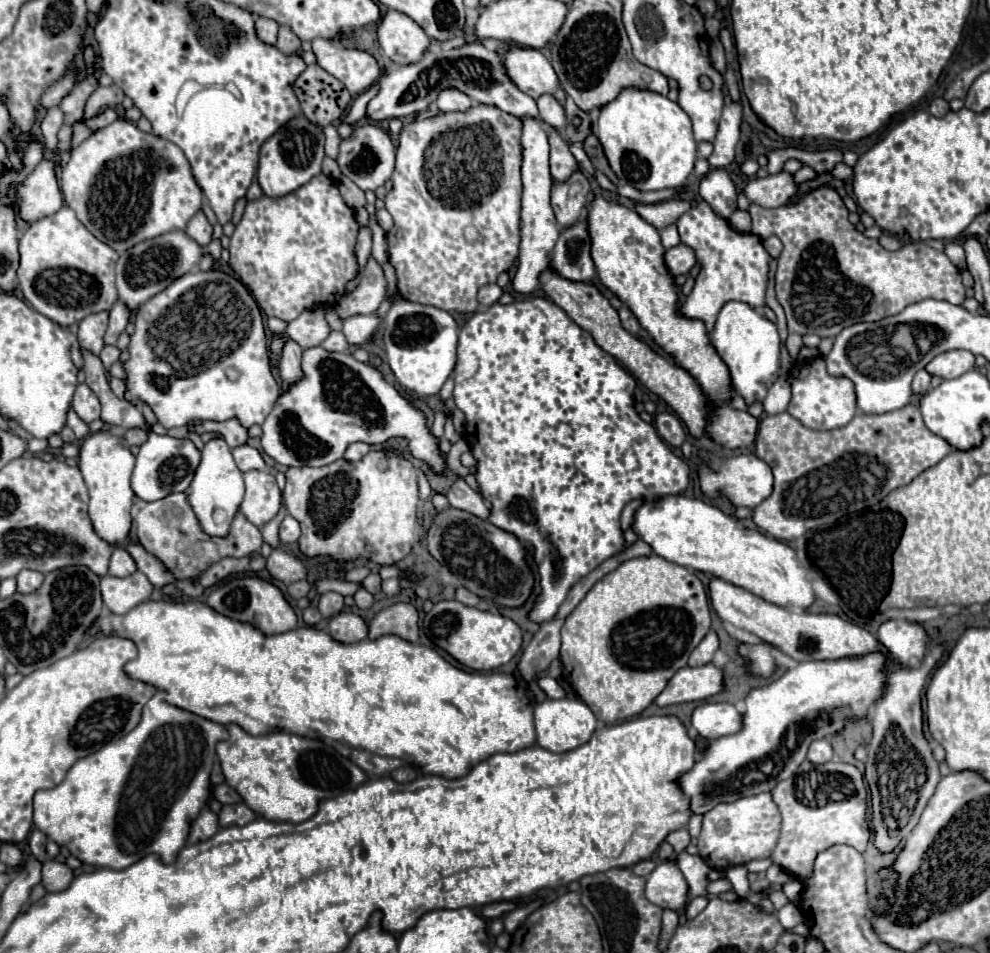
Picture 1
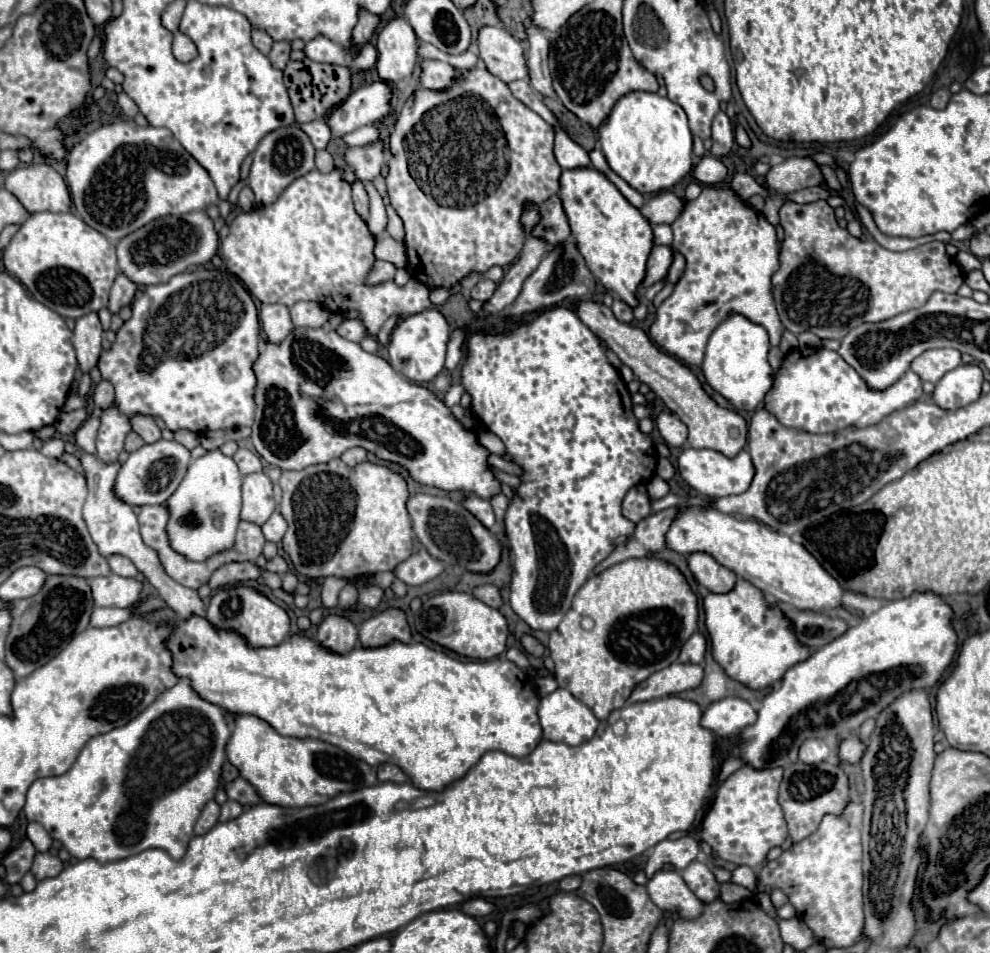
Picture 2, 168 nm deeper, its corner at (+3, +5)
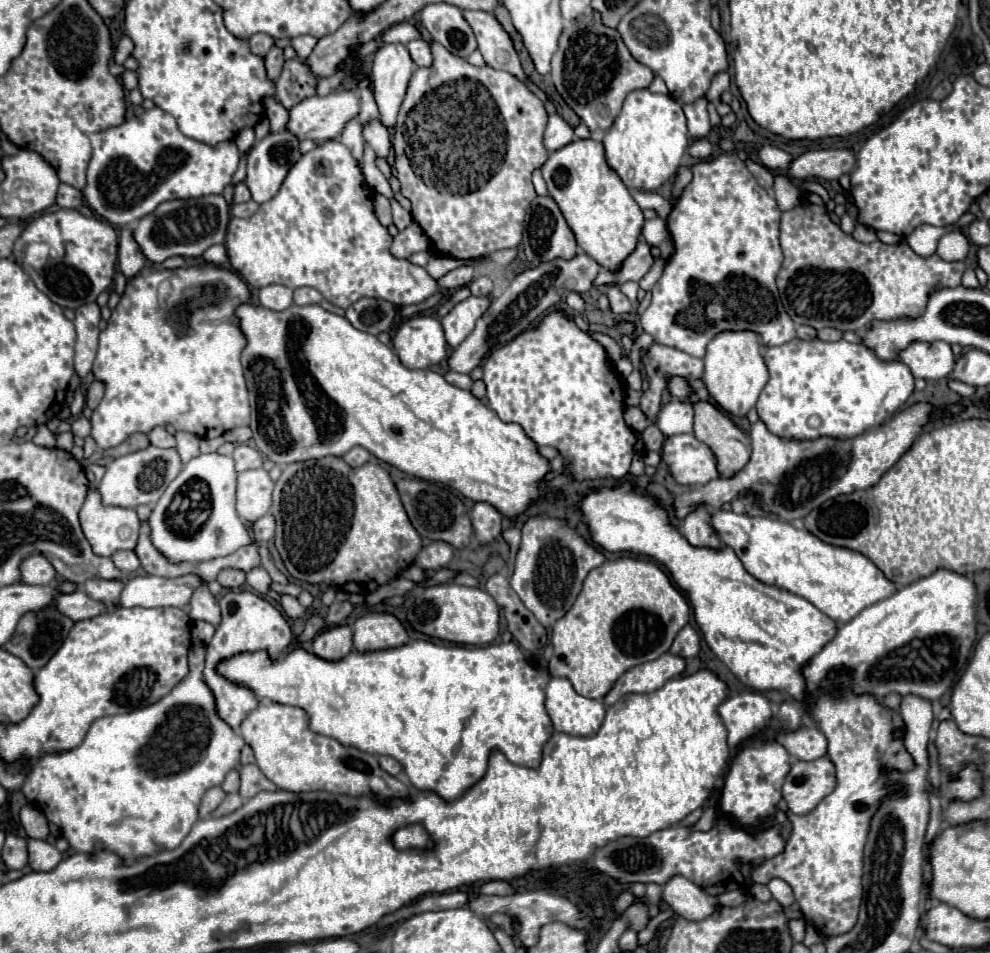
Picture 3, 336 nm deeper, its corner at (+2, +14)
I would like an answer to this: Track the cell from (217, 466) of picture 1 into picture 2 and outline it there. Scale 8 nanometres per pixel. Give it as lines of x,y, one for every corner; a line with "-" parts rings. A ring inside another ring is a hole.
219,449
191,461
185,479
165,503
169,511
165,531
171,547
179,555
189,561
205,561
235,545
235,533
241,521
241,479
243,475
239,473
235,461

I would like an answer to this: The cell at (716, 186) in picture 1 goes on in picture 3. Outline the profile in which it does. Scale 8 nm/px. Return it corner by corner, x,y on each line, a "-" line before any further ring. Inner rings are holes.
702,138
702,140
696,140
696,142
692,142
688,146
688,154
694,156
694,158
698,158
698,160
706,160
706,158
712,156
712,146
710,146
708,140

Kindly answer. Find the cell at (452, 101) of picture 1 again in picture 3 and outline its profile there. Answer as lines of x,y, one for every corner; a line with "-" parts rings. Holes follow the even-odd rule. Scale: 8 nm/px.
412,40
412,42
408,42
406,48
408,48
408,52
418,68
432,66
432,50
430,50
430,44
426,40

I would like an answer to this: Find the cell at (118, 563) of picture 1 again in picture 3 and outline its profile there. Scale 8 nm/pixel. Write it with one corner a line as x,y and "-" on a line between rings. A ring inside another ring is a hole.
130,550
114,552
114,554
112,554
112,562
114,562
116,568
122,570
122,572
134,572
134,570
140,568
140,560
138,560
136,552
130,552

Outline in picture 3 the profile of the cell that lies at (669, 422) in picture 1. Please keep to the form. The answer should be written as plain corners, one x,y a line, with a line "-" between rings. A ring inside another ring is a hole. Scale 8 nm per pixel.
672,400
670,404
662,406
656,426
662,430
664,436
674,434
692,434
692,404
684,404
678,400

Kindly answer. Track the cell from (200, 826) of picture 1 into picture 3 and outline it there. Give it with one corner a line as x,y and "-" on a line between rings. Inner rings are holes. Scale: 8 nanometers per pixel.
220,786
210,788
210,790
204,794
204,798
202,798
202,804
200,804
200,818
208,818
208,816
220,806
220,802
224,800
224,796
226,796
226,792
224,792

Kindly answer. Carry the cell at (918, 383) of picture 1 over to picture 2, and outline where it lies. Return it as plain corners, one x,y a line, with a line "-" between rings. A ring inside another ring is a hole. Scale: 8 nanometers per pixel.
825,347
795,349
785,355
781,367
773,375
773,387
765,395
765,409
785,427
805,433
833,433
845,427
877,425
887,415
919,401
923,397
921,379
907,371
899,381
883,391
869,389
865,379
837,353

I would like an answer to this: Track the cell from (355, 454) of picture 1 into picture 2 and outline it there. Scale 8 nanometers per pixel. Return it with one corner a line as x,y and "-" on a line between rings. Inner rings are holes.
347,449
347,451
341,455
341,459
343,459
349,467
355,467
355,465
359,465
359,463
363,463
363,461
367,459
367,451
365,451
365,449

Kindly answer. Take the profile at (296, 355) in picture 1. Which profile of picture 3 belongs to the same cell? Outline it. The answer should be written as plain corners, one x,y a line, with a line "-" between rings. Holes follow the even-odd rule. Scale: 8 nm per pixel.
266,286
260,290
260,304
268,310
282,312
292,306
292,290
286,286

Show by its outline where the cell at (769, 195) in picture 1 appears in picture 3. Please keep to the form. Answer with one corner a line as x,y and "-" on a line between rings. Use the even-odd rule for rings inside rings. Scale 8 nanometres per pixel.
808,150
796,156
786,174
790,178
820,178
820,180
838,180
842,174
852,172
854,168
852,150

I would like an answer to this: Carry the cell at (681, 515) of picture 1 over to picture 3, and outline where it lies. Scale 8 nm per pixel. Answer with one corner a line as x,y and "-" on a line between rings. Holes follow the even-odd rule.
716,510
710,516
710,524
720,540
736,552
752,576
806,598
832,620
848,622
864,608
896,592
896,586
886,580
866,556
824,544
808,530
796,530
790,522
770,520
766,516
734,514
732,510

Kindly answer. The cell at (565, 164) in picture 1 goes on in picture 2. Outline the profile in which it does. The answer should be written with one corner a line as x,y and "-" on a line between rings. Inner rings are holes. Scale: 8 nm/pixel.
471,69
469,75
465,79
453,79
449,89
443,91
431,91
431,89
419,89
415,91
403,105
403,109
399,111
395,129
391,133
391,161
389,161
389,175
387,175
387,191
389,191
389,199
393,209
397,211
397,215
403,219
405,223
405,245
407,245
407,271
415,277
425,281
431,289
433,287
451,287
457,285
463,277
467,277
471,271
479,271
485,273
489,267
493,265
511,265
519,251
523,249
523,241
525,241
525,231
521,227
521,215
525,213
527,205
539,205
545,199
549,199
551,195
555,195
559,191
559,173
561,167
555,161
553,155
553,127
549,123
545,123
535,111
531,111
527,105
523,105
519,99
513,97
513,93
509,91
507,83
503,83
499,77
491,75
487,69

